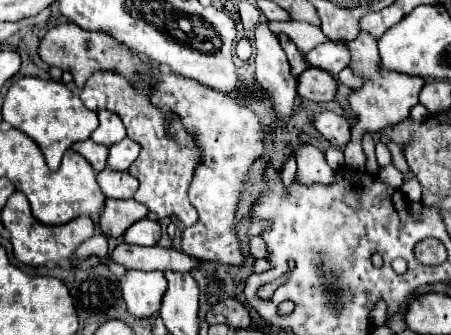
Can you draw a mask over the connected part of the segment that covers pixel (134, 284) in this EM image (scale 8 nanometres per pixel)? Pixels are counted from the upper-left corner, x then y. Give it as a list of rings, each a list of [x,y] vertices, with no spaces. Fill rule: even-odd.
[[[127,270],[119,278],[119,286],[127,310],[137,318],[149,318],[161,308],[161,298],[167,290],[167,280],[163,272]]]

